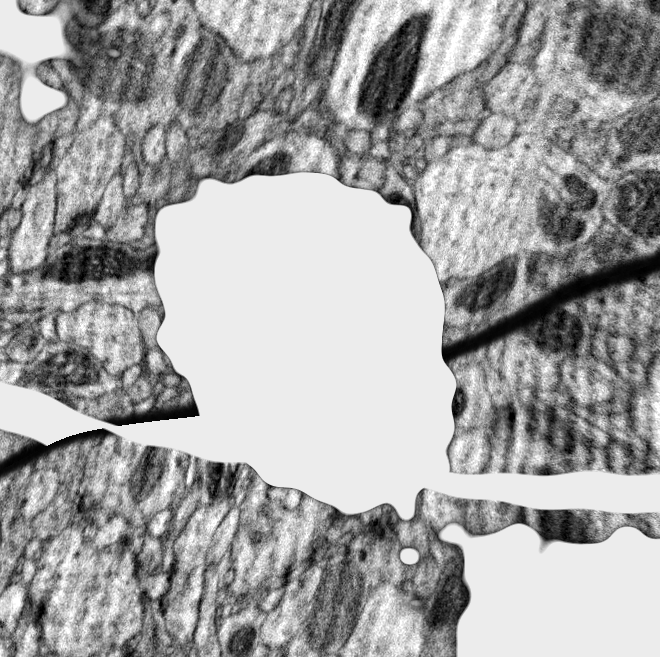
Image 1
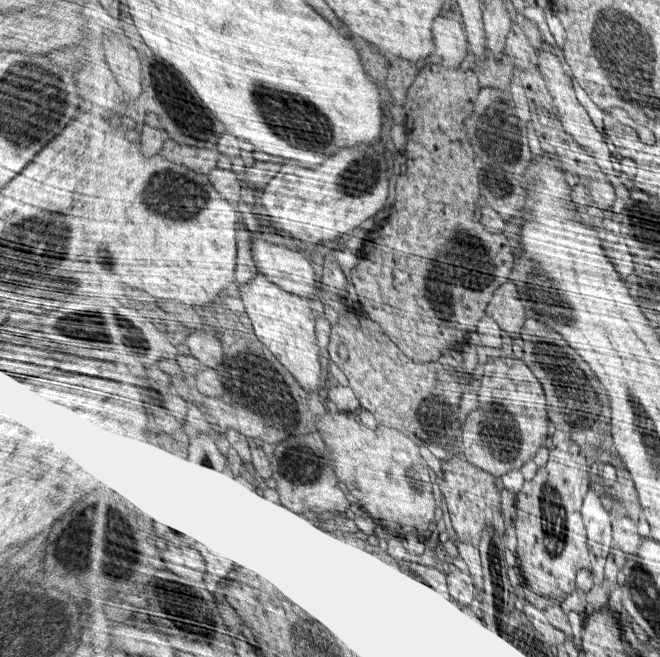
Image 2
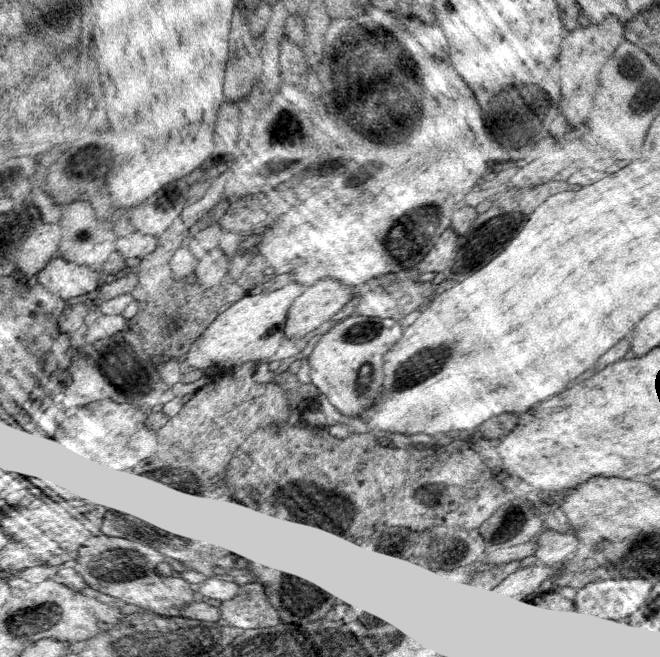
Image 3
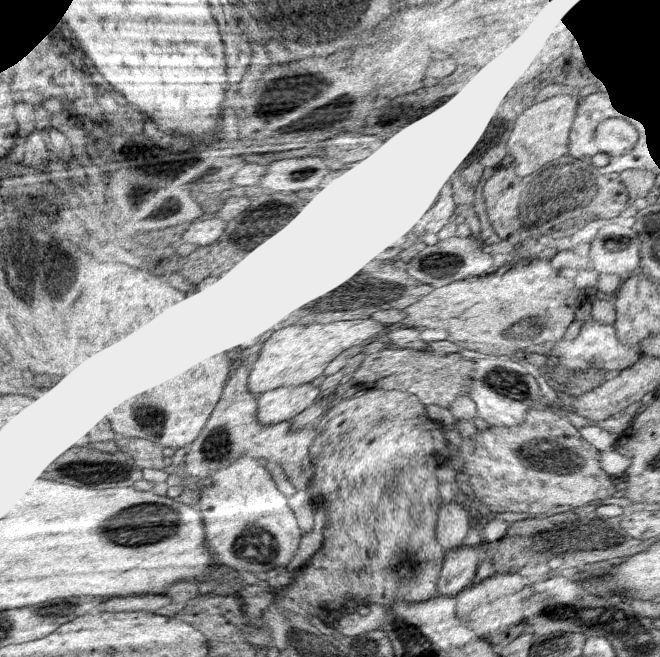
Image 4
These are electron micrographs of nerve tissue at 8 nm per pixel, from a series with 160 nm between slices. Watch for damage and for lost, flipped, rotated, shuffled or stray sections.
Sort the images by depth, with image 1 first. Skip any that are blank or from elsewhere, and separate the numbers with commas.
1, 4, 2, 3

